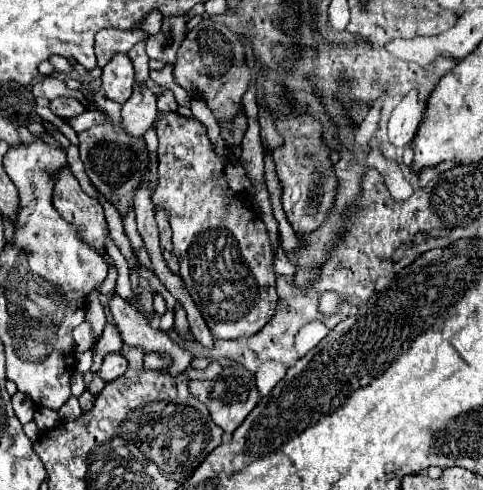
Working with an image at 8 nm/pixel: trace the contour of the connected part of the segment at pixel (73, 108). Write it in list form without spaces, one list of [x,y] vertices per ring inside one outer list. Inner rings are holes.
[[[56,97],[50,101],[50,109],[58,117],[76,117],[86,111],[86,107],[74,97]]]

